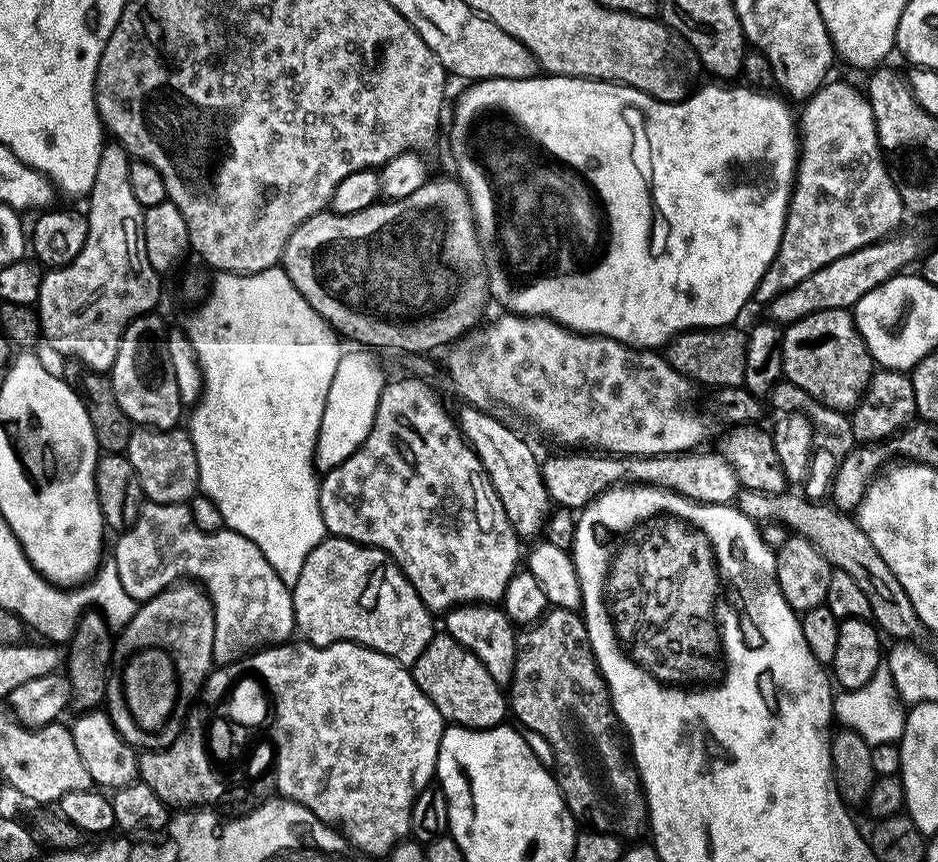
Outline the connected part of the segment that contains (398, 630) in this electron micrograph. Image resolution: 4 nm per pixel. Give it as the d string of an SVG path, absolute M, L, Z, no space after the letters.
M329 535L327 538L321 540L318 546L314 546L314 550L310 550L306 562L302 562L302 574L298 574L298 582L291 585L291 589L296 627L299 635L304 635L301 637L310 644L330 646L343 640L351 640L353 644L364 644L368 648L373 648L382 654L386 654L390 658L394 658L400 664L411 666L415 664L418 657L420 657L422 650L426 650L426 646L434 635L434 629L432 629L432 620L434 620L433 613L428 611L428 607L422 602L422 598L418 598L414 586L408 581L404 571L396 565L396 559L392 557L390 553L382 551L381 548L370 548L366 544L359 544L358 542L347 540L341 536Z

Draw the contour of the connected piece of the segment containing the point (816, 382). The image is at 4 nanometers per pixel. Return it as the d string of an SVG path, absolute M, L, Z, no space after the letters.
M847 308L822 310L787 325L784 328L782 358L783 379L794 386L802 386L806 394L831 408L855 409L872 382L872 355L856 329L855 315Z

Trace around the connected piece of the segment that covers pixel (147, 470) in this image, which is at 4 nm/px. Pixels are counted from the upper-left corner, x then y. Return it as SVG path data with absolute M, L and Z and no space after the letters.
M133 427L126 455L130 466L134 466L134 474L138 474L145 497L151 503L188 504L197 495L200 486L198 454L194 454L192 437L183 427Z

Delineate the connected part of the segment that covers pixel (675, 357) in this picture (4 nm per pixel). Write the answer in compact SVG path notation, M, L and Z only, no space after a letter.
M736 326L691 328L689 332L679 332L673 340L668 341L666 359L668 365L697 385L716 384L717 389L741 387L746 374L747 345L747 335L743 331L740 333Z

